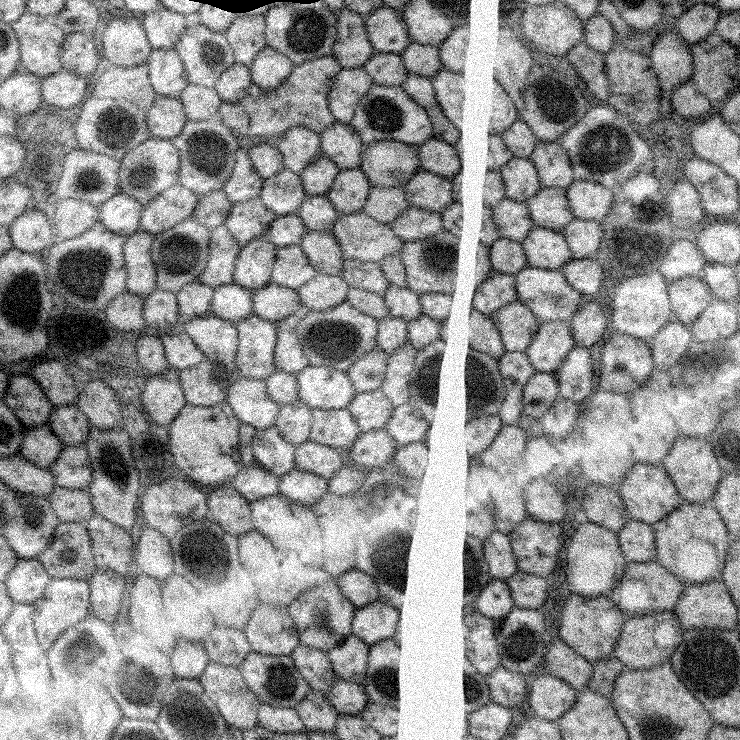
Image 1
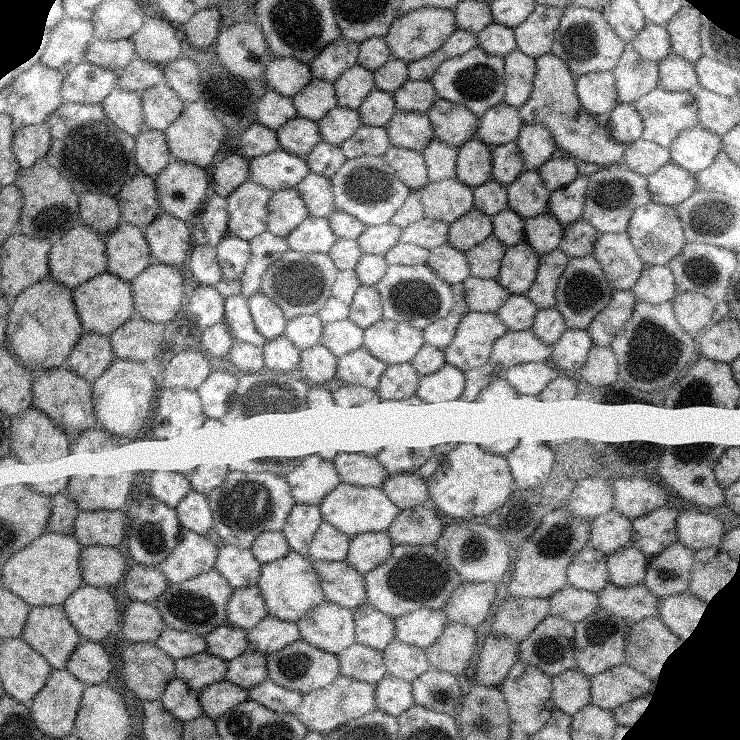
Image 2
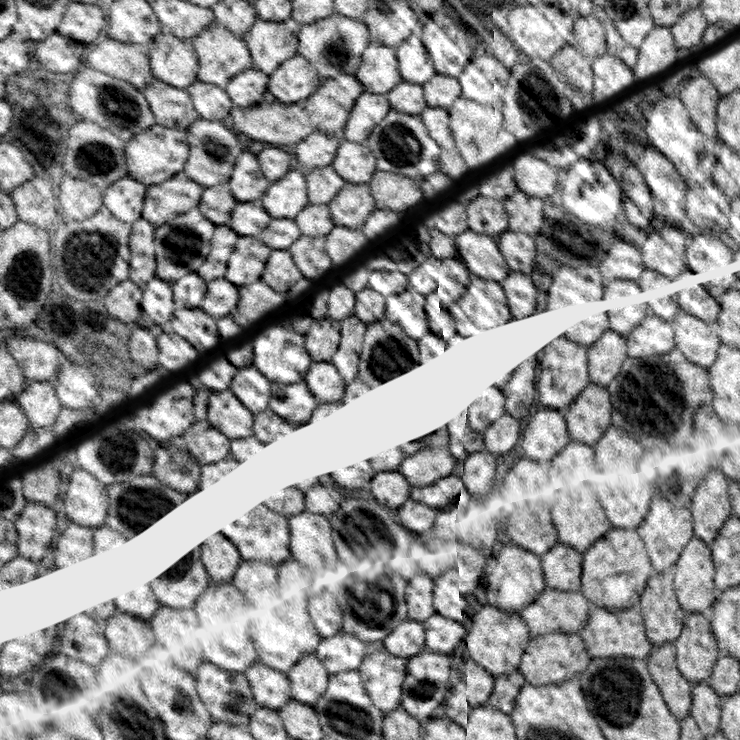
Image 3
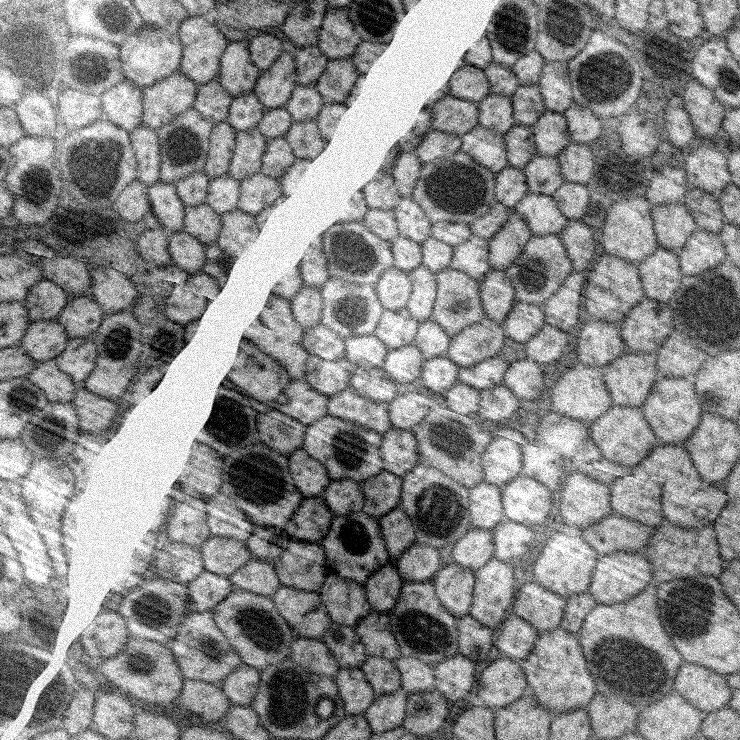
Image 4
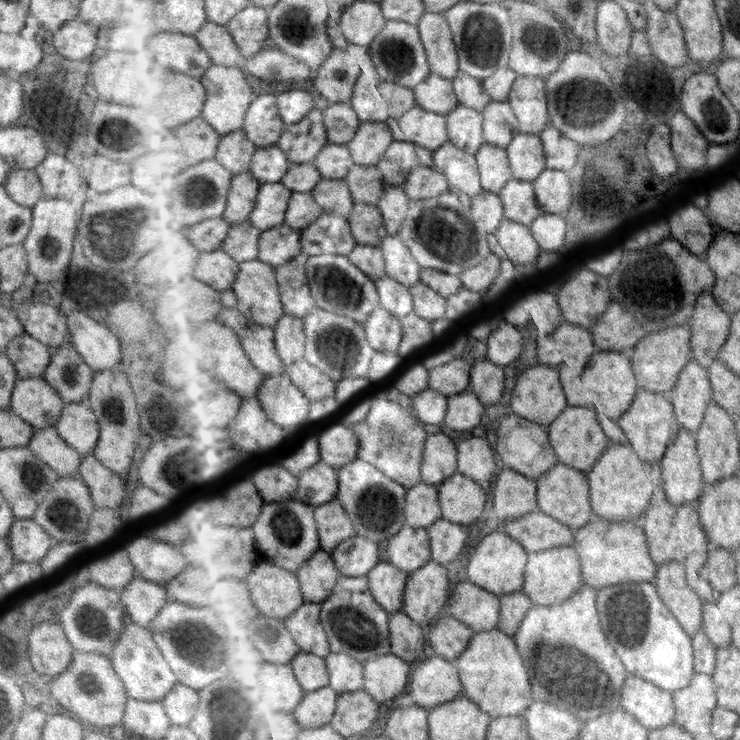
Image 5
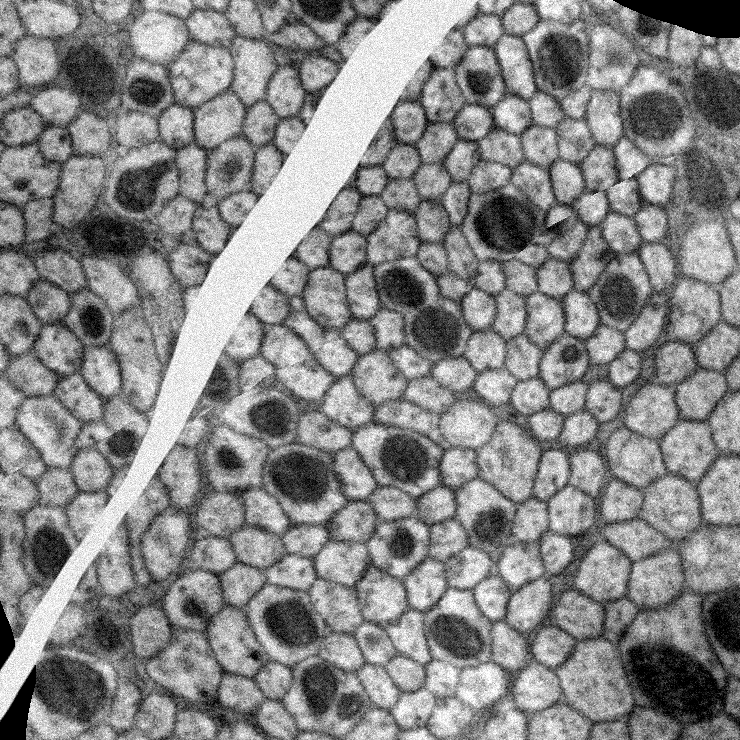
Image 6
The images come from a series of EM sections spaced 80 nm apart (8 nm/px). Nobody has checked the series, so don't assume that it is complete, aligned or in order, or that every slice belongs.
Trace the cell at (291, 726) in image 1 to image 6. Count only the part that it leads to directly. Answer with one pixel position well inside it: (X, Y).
(342, 649)

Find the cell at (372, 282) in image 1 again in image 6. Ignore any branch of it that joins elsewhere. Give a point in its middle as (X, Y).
(434, 223)

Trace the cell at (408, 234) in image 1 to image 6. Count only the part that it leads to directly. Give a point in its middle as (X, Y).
(489, 176)

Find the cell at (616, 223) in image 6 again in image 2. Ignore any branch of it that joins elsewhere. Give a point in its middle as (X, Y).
(281, 169)

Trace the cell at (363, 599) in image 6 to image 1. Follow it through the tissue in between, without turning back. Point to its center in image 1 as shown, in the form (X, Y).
(316, 667)

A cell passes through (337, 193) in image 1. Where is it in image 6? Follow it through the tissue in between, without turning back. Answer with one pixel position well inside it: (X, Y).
(438, 141)

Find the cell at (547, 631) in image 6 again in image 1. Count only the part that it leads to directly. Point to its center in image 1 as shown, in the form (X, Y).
(551, 698)

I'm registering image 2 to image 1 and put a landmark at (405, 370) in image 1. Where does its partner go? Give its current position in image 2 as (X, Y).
(337, 293)

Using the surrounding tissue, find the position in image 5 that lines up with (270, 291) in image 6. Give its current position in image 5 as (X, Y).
(198, 284)

